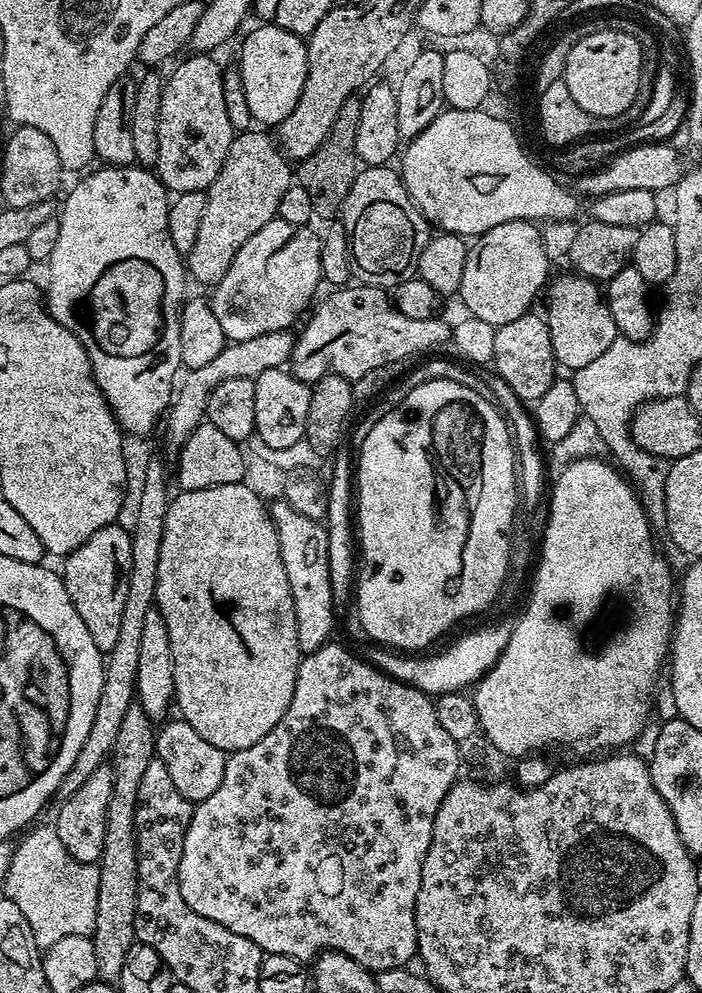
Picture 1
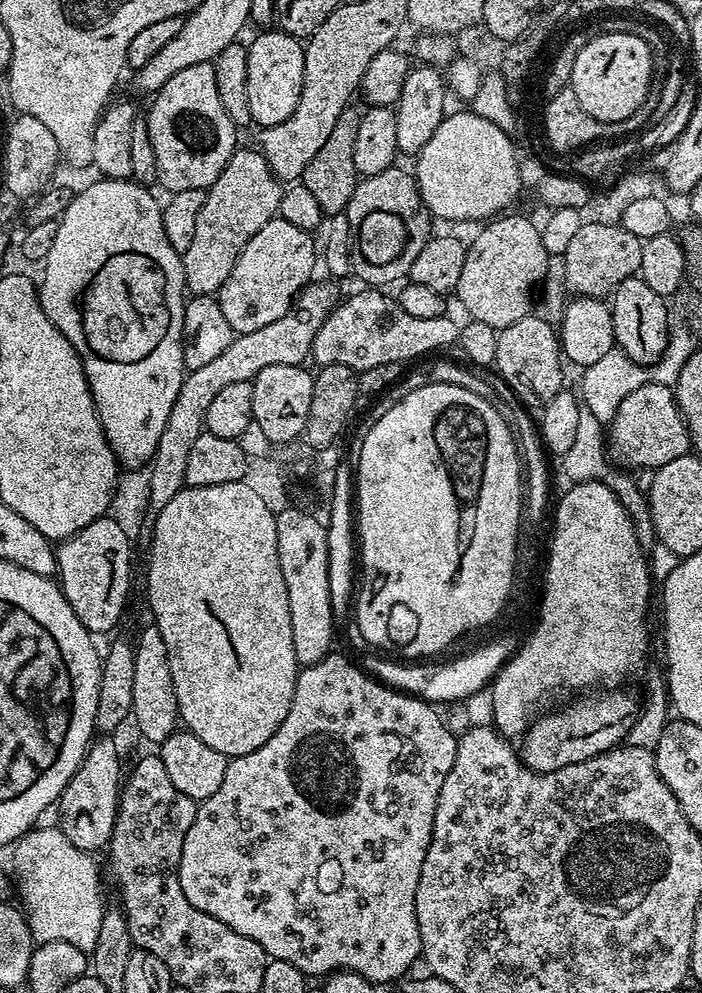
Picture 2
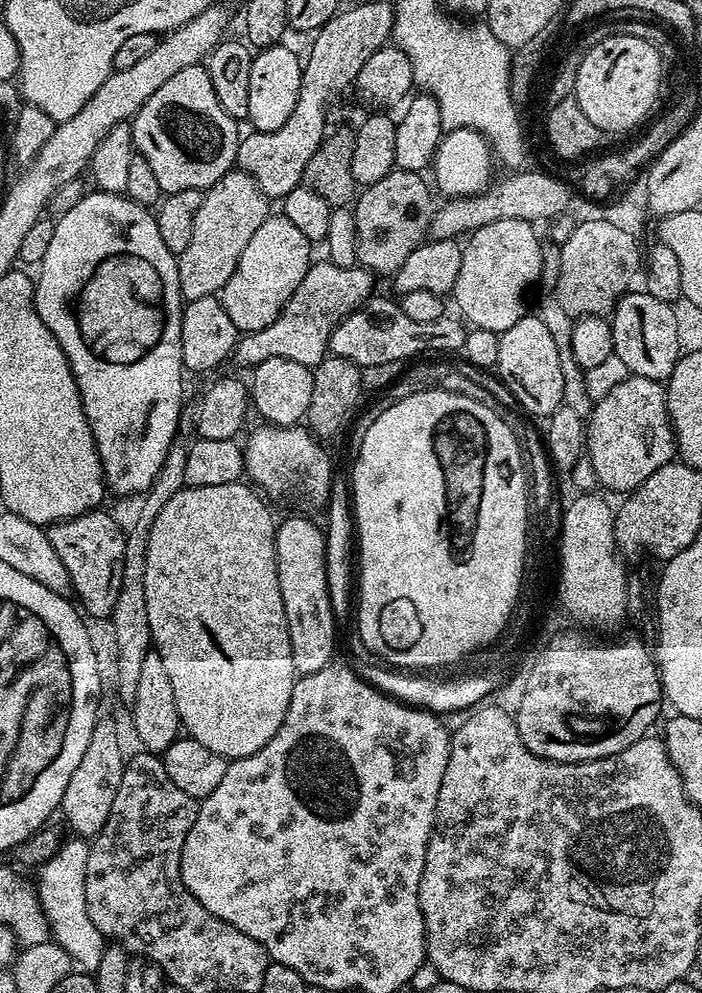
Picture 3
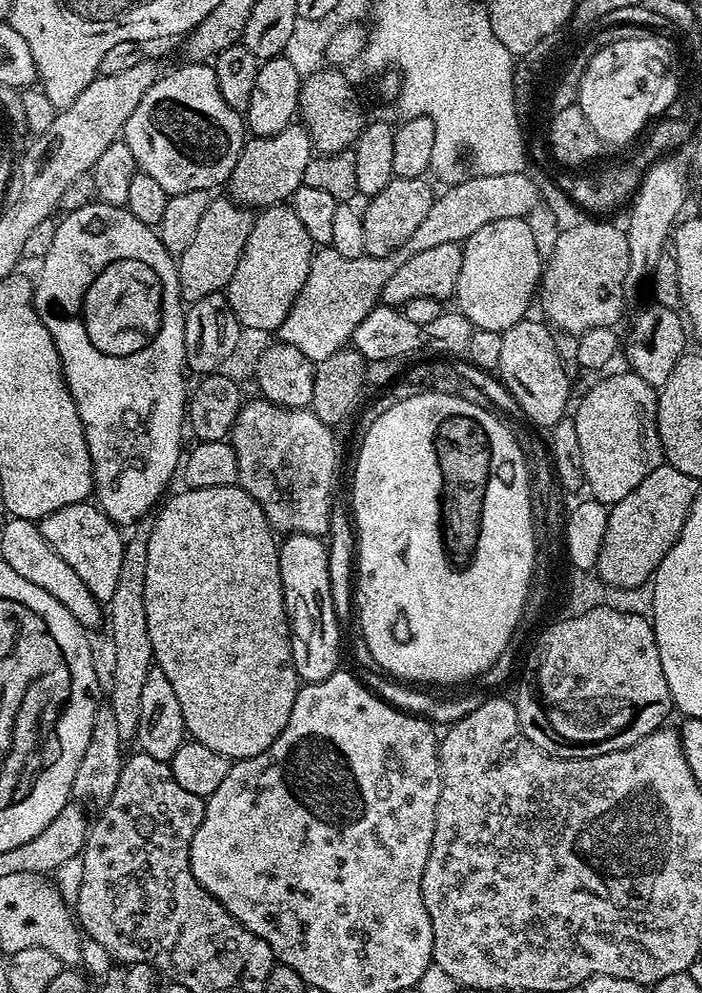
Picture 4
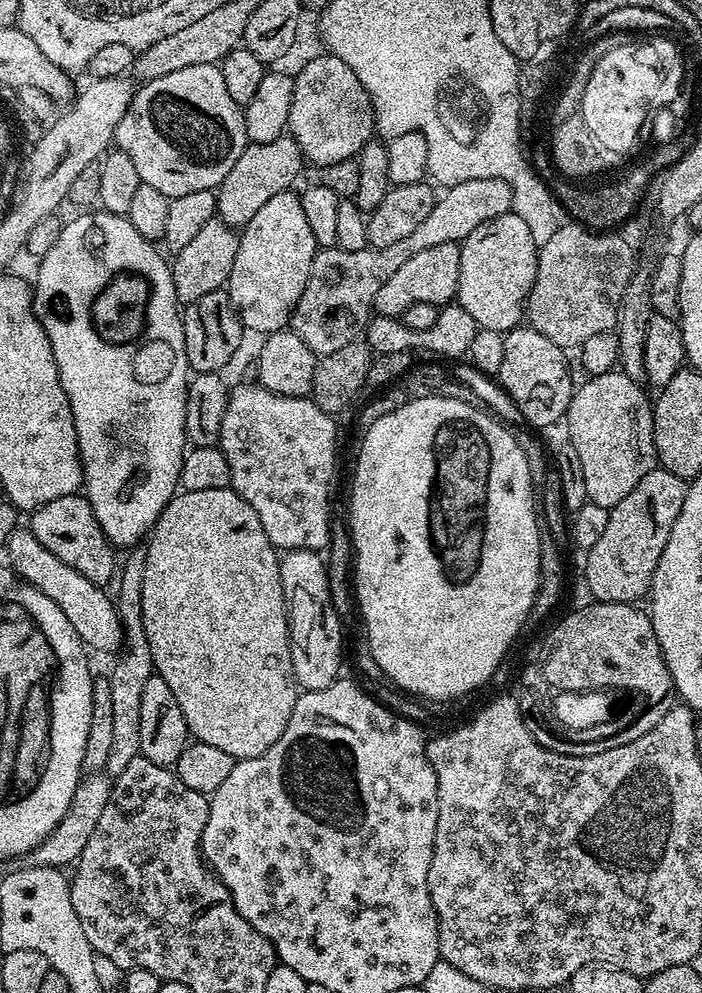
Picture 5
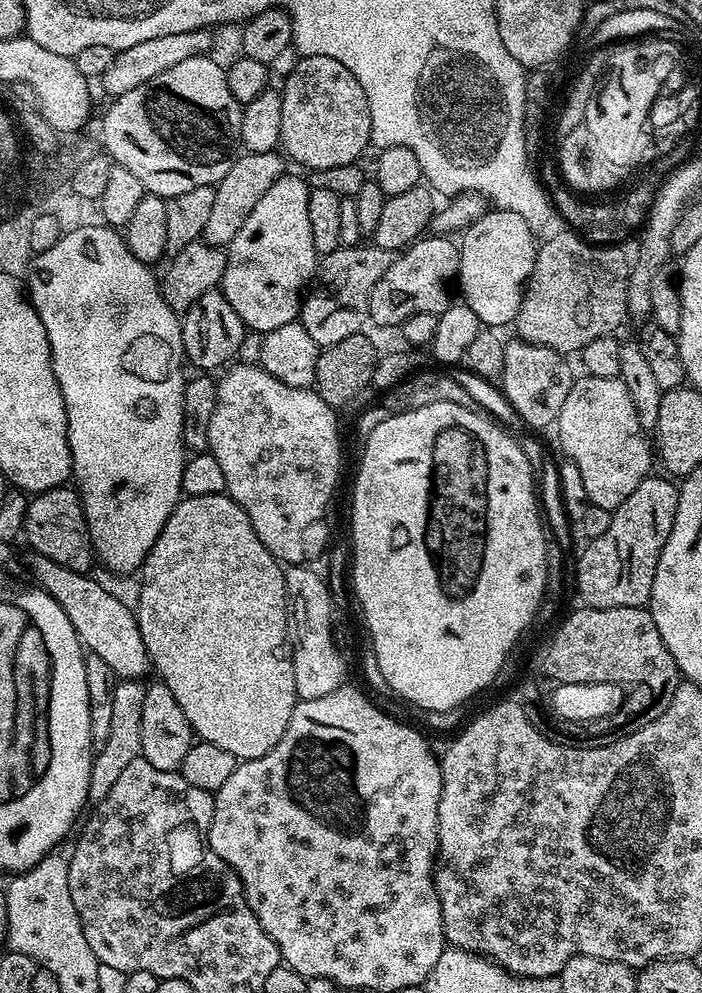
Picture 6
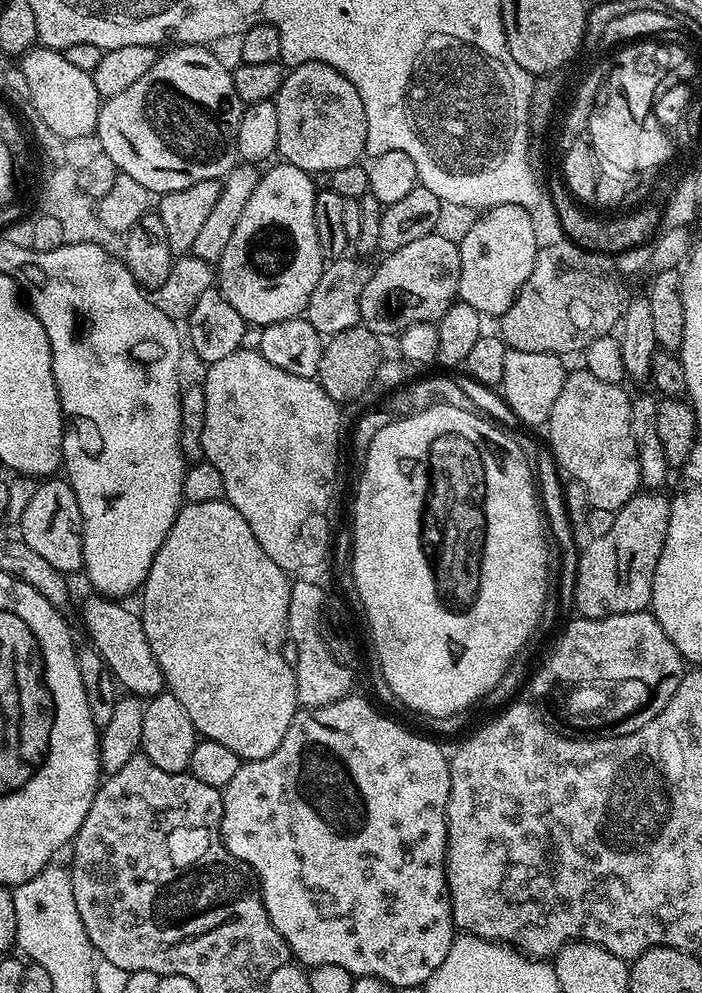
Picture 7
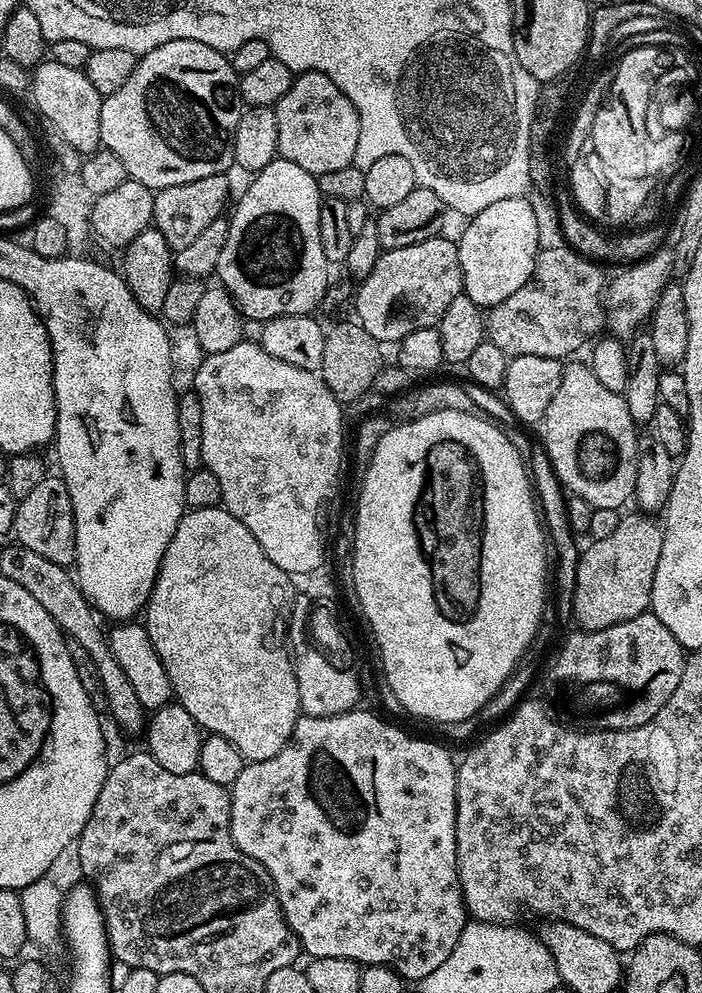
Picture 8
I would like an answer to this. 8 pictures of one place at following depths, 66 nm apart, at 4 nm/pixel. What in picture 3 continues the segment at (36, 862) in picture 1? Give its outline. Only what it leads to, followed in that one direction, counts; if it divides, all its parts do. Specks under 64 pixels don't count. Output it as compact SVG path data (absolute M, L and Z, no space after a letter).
M84 838L71 839L65 839L60 849L45 864L39 865L40 903L48 916L51 939L61 944L81 969L95 970L98 962L102 962L106 941L98 926L90 920L86 908L86 860L90 844Z

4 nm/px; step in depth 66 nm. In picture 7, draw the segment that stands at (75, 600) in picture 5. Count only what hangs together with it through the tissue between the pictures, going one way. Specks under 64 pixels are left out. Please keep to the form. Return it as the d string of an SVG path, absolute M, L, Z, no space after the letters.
M99 594L84 604L80 616L84 619L84 628L88 631L91 647L111 668L112 677L125 693L151 698L165 691L164 675L158 666L158 658L154 658L154 650L150 650L150 642L146 642L146 630L142 626L139 615L135 611L123 608L121 601Z

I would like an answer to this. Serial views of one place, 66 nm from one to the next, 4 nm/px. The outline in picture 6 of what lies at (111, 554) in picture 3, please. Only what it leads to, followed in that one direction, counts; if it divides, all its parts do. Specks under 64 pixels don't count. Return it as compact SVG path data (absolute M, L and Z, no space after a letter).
M61 486L35 493L28 502L23 535L28 536L28 544L35 555L50 558L71 572L88 574L93 571L94 553L84 507L79 495L71 487Z

